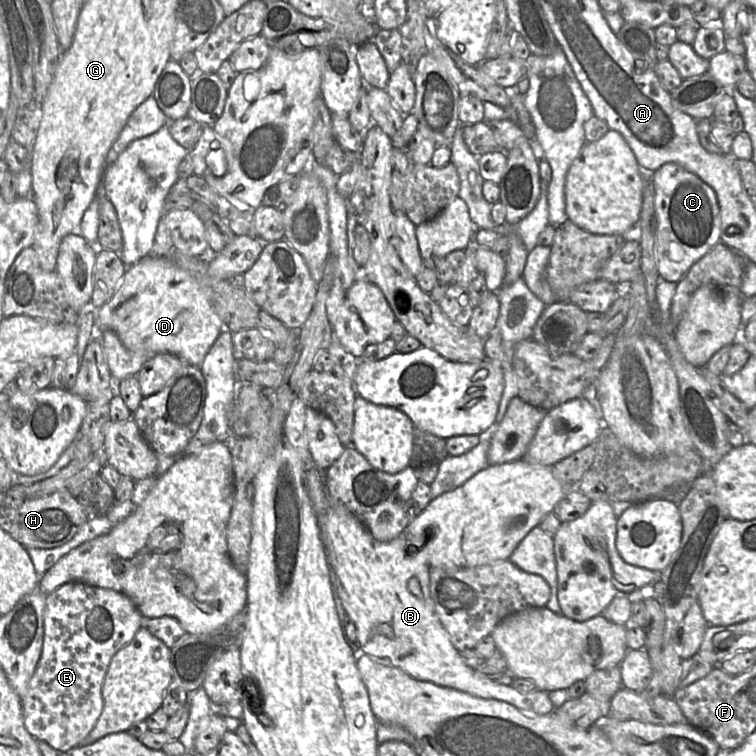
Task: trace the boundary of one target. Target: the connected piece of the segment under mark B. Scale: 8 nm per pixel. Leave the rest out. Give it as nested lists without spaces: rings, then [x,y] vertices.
[[[329,500],[324,516],[320,519],[320,535],[326,550],[328,562],[333,572],[337,593],[341,603],[357,629],[357,643],[361,652],[372,658],[388,660],[390,664],[414,679],[431,682],[439,686],[456,689],[483,699],[507,702],[521,711],[536,716],[554,712],[554,706],[545,691],[536,689],[521,693],[511,686],[499,684],[465,664],[450,637],[442,626],[430,595],[430,567],[425,557],[421,557],[421,547],[414,550],[402,534],[381,542],[372,537],[363,524],[346,508]]]

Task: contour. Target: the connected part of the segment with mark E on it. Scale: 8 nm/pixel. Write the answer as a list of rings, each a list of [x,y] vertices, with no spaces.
[[[72,581],[61,585],[55,591],[46,595],[45,611],[43,618],[43,648],[40,659],[33,676],[31,677],[25,696],[22,698],[22,708],[24,724],[27,731],[36,739],[48,743],[58,752],[70,752],[70,750],[79,745],[94,728],[99,716],[103,710],[103,698],[101,688],[107,669],[112,657],[126,644],[128,644],[137,631],[141,628],[142,615],[134,602],[124,593],[89,585],[81,581]]]

